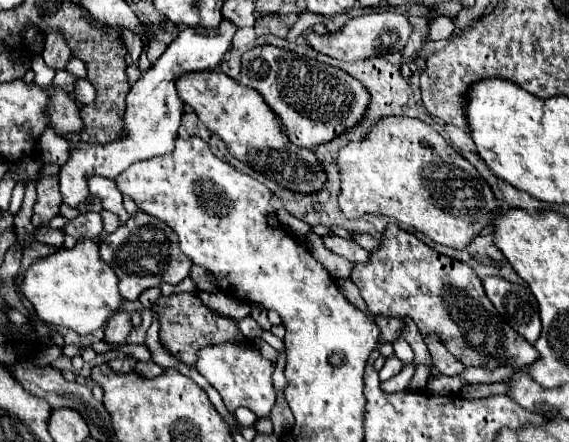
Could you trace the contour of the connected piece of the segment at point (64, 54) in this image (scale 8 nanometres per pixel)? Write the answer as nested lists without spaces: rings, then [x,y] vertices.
[[[53,32],[45,38],[45,50],[41,56],[45,58],[45,64],[53,70],[63,70],[71,58],[71,50],[67,46],[67,40],[59,32]]]

